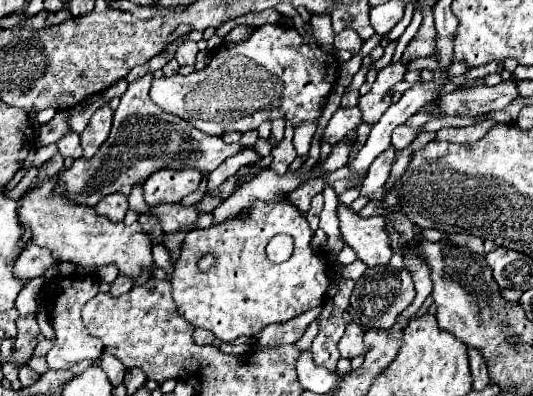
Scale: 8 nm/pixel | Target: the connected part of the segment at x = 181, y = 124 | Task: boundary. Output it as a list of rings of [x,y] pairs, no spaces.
[[[148,73],[142,79],[130,83],[128,91],[122,95],[120,107],[114,113],[114,123],[112,123],[110,137],[100,147],[100,151],[92,159],[76,159],[74,165],[68,171],[60,171],[60,181],[64,181],[66,189],[68,189],[68,193],[64,195],[66,199],[70,199],[74,203],[80,203],[80,205],[94,207],[102,197],[106,197],[110,193],[120,191],[124,195],[130,195],[130,191],[136,183],[146,181],[146,177],[150,177],[150,173],[154,173],[158,169],[198,169],[198,171],[206,173],[206,171],[214,171],[222,161],[226,161],[228,157],[242,151],[240,143],[226,145],[220,137],[206,135],[202,131],[198,131],[196,127],[188,125],[184,119],[180,119],[180,117],[176,117],[168,111],[162,111],[158,105],[154,105],[150,101],[150,97],[146,95],[146,89],[150,89],[152,81],[154,81],[154,77]]]

